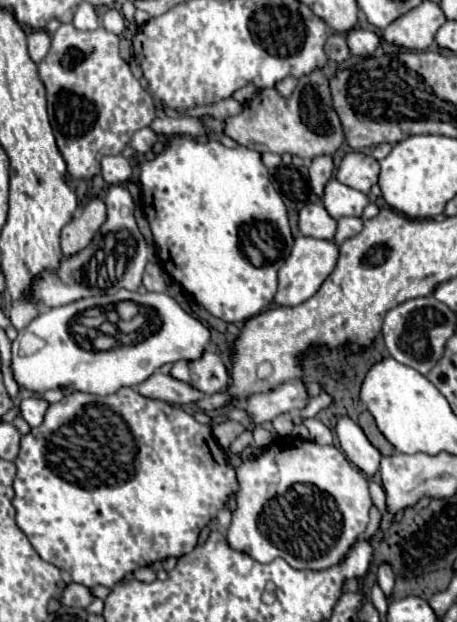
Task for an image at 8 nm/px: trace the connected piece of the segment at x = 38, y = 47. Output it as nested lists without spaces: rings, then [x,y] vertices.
[[[44,29],[28,31],[28,53],[34,63],[40,63],[50,49],[50,35]]]

